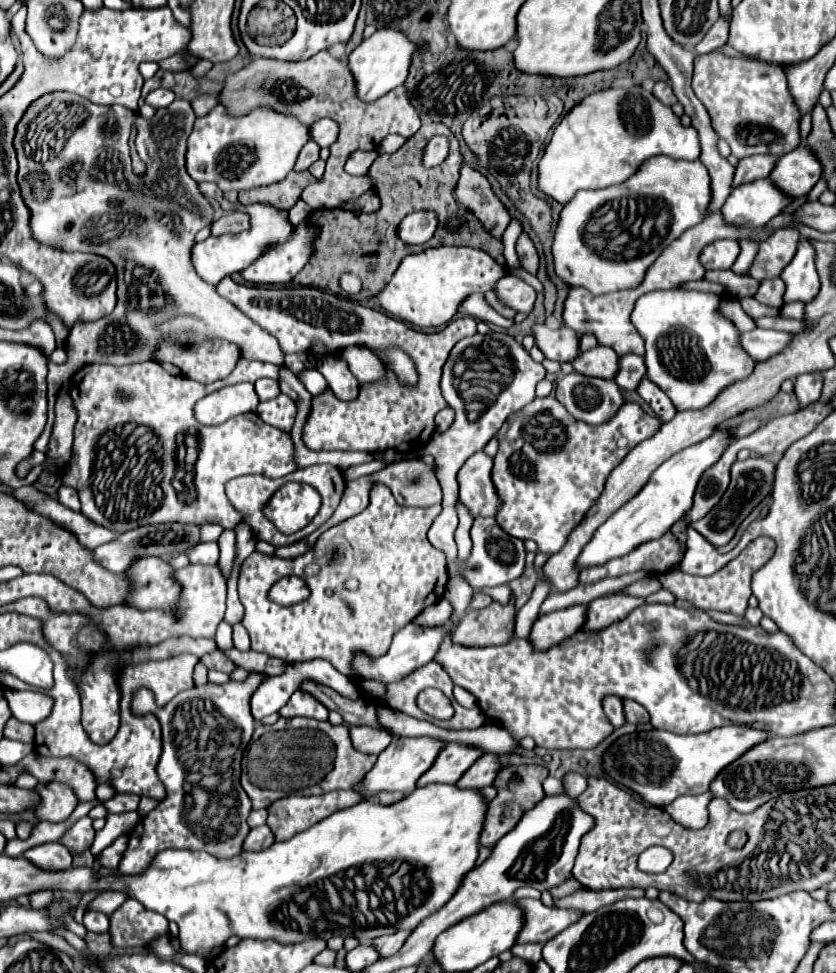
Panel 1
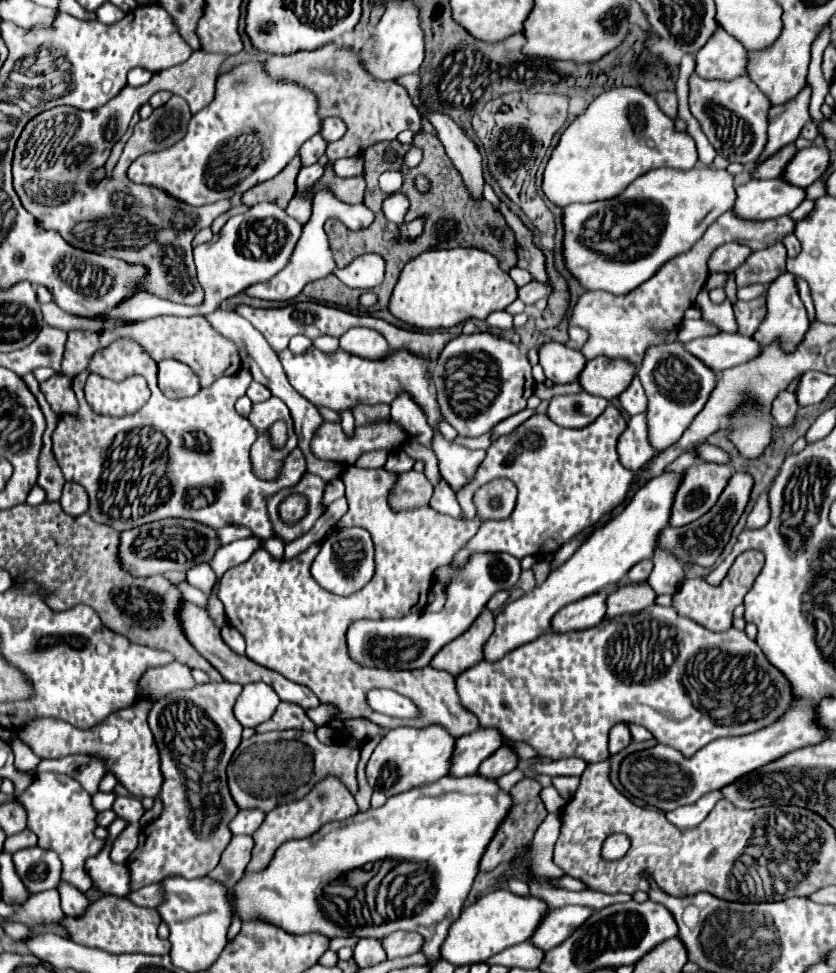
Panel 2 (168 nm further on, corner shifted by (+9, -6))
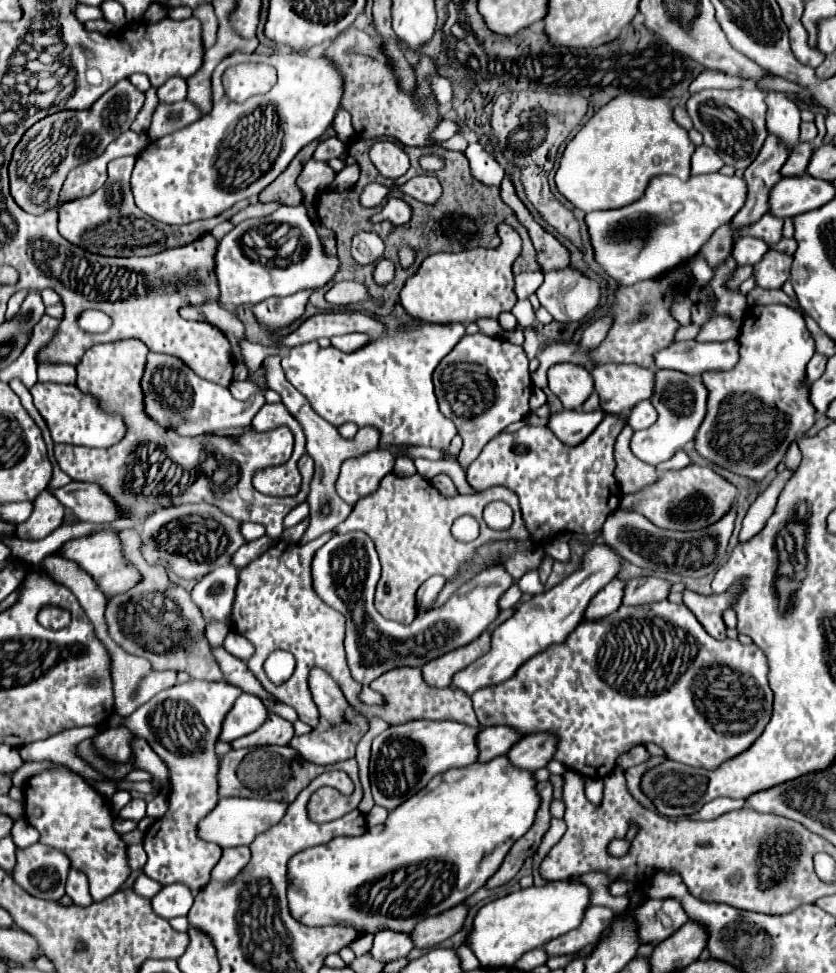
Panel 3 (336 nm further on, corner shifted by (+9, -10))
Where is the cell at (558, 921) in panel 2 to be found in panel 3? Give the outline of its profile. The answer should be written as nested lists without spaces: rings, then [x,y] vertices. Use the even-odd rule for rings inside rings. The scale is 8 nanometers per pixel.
[[[591,906],[585,912],[585,918],[581,922],[579,928],[551,940],[549,944],[545,944],[545,952],[549,956],[561,956],[561,954],[573,954],[579,952],[581,948],[595,944],[601,940],[601,936],[605,934],[605,930],[611,926],[615,918],[615,912],[611,908],[603,908],[603,906]]]

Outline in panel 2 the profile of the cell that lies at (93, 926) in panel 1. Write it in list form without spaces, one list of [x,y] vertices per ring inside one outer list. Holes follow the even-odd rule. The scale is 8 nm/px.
[[[61,882],[57,890],[61,894],[61,908],[63,908],[65,916],[79,918],[79,916],[83,916],[83,912],[87,912],[89,900],[81,890],[77,890],[75,886],[65,884],[65,882]]]

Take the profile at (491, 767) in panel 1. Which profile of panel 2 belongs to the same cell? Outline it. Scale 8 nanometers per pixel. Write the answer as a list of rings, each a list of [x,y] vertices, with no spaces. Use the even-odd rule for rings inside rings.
[[[499,748],[497,752],[493,752],[489,758],[485,758],[477,770],[479,776],[489,778],[489,780],[497,780],[503,774],[511,772],[517,766],[517,756],[511,748]]]

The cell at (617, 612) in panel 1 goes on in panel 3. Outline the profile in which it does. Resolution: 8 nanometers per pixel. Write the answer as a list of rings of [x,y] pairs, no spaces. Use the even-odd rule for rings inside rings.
[[[647,576],[647,578],[633,578],[627,582],[623,604],[625,606],[635,606],[635,604],[649,604],[649,602],[659,602],[669,596],[671,582]]]

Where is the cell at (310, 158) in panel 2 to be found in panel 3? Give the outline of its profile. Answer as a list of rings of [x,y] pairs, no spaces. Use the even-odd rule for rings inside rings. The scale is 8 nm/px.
[[[327,138],[325,142],[321,142],[313,154],[315,160],[331,160],[331,158],[339,158],[343,156],[343,152],[347,150],[347,142],[341,142],[339,138]]]

